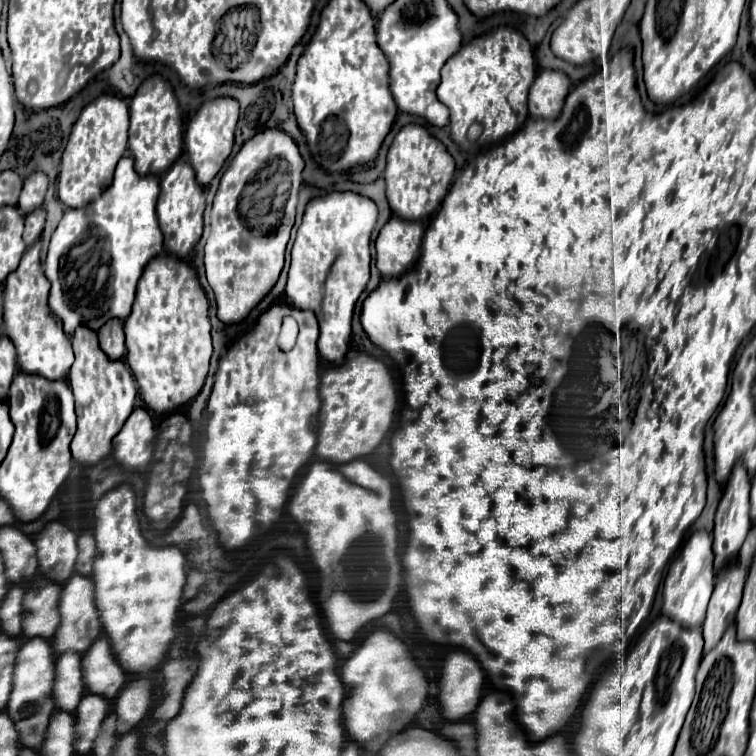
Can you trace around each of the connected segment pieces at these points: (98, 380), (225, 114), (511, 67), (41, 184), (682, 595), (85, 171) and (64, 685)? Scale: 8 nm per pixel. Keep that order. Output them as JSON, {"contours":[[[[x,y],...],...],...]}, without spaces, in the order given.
{"contours":[[[[81,325],[73,337],[73,351],[75,363],[71,367],[69,385],[75,395],[75,411],[77,411],[77,433],[71,443],[71,455],[81,465],[97,465],[111,453],[113,437],[125,425],[125,417],[135,409],[137,385],[129,367],[123,361],[109,361],[107,355],[101,351],[97,333]]],[[[219,97],[203,103],[201,109],[191,119],[185,131],[185,153],[187,153],[187,163],[195,169],[195,179],[199,185],[207,187],[213,181],[213,177],[221,171],[225,159],[231,155],[237,119],[239,119],[237,101],[233,101],[231,97]]],[[[501,27],[489,35],[477,37],[463,45],[457,57],[451,57],[441,69],[441,83],[437,87],[437,97],[451,111],[451,139],[467,149],[467,129],[473,123],[483,125],[481,145],[503,141],[505,137],[517,133],[525,121],[527,113],[527,93],[535,81],[535,57],[531,43],[515,29]]],[[[33,173],[31,177],[25,179],[21,197],[19,197],[19,211],[23,215],[29,215],[31,211],[35,211],[37,207],[43,205],[45,201],[45,191],[47,191],[47,177],[45,173]]],[[[695,531],[683,549],[679,551],[679,559],[675,559],[669,567],[669,573],[663,583],[663,609],[661,613],[677,621],[685,629],[693,629],[703,625],[709,597],[713,593],[714,554],[712,550],[712,535],[707,531]]],[[[101,95],[93,99],[73,125],[69,145],[65,147],[59,173],[59,199],[71,207],[83,207],[95,201],[103,189],[111,185],[117,161],[127,153],[129,113],[127,103],[115,95]]],[[[65,653],[57,659],[55,669],[55,707],[65,713],[75,713],[83,695],[85,685],[81,677],[81,657],[77,657],[77,653]]]]}

